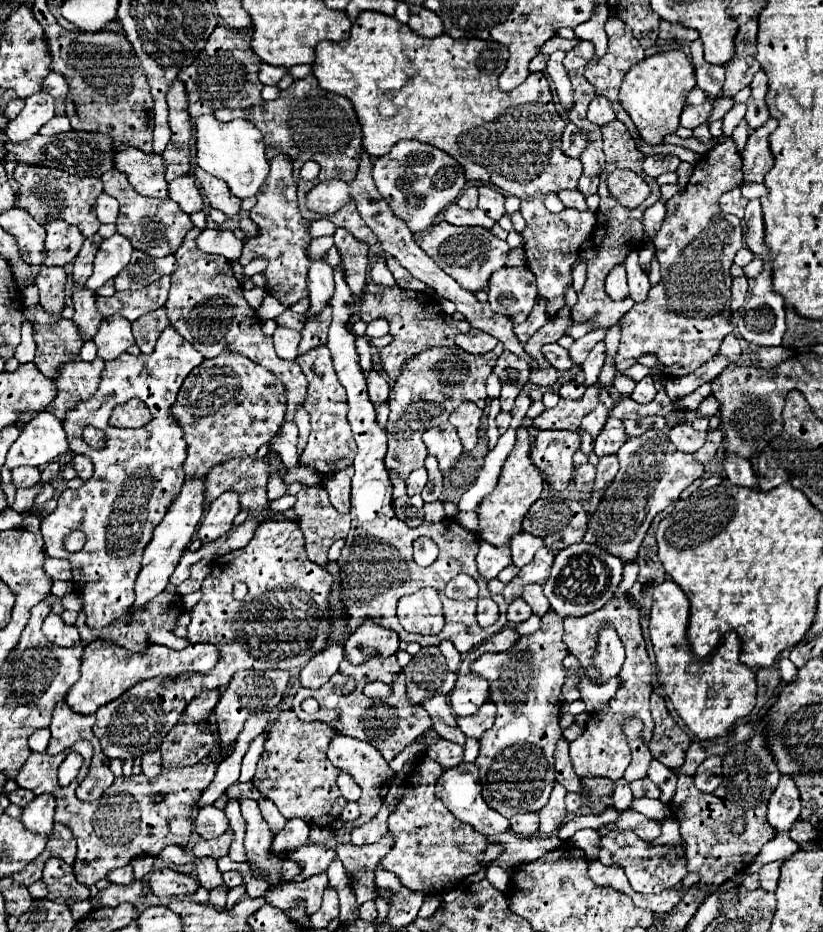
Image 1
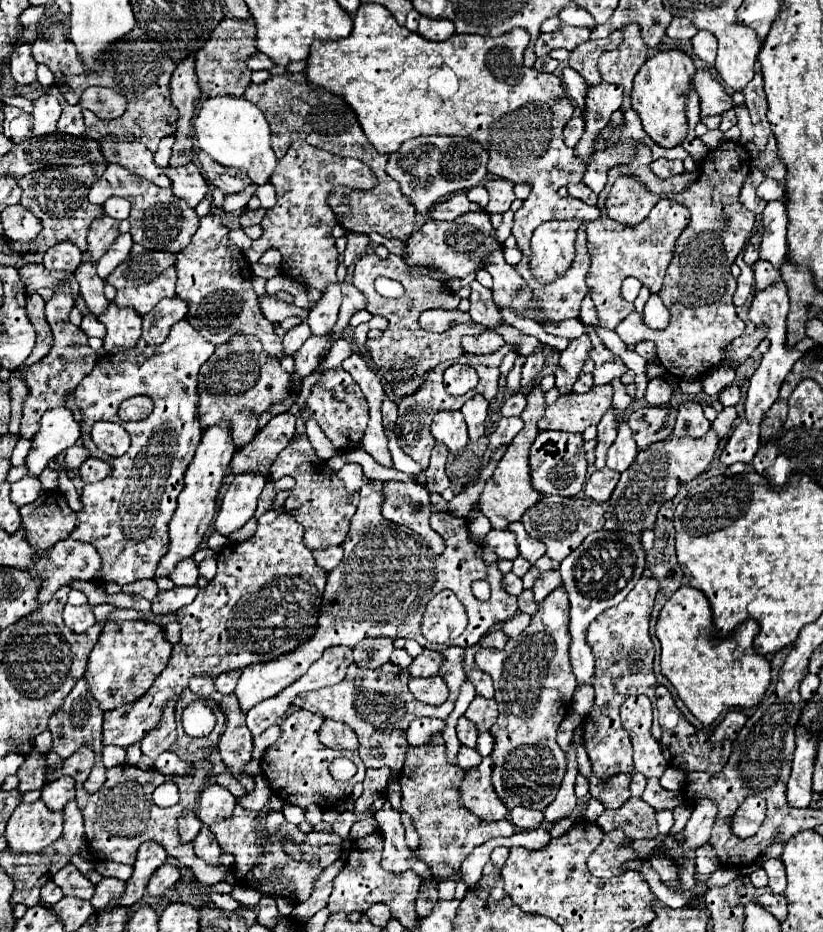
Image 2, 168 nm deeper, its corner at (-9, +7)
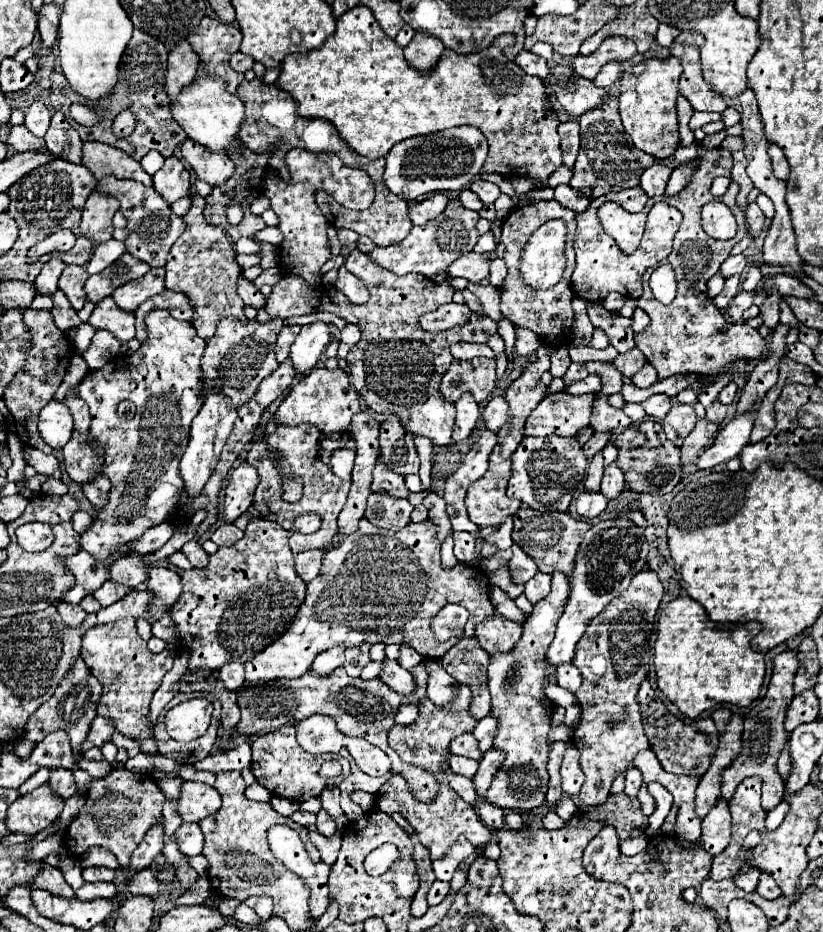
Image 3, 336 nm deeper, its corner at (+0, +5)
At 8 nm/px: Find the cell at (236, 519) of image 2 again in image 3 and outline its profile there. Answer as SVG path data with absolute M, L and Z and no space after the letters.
M240 463L230 473L228 485L224 489L224 523L234 523L252 505L258 481L256 469L248 463Z

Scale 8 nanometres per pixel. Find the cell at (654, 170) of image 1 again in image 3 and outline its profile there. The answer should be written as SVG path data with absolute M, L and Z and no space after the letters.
M654 163L650 169L646 169L646 173L640 177L640 187L646 191L646 195L654 197L654 195L664 195L666 183L672 175L672 169L662 165L662 163Z

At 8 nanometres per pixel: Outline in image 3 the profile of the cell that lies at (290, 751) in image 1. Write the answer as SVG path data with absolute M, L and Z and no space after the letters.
M284 725L276 731L270 731L270 733L256 737L252 741L252 771L254 771L254 777L258 779L258 783L264 785L272 795L290 799L294 803L302 803L302 801L308 801L312 797L320 797L320 793L328 785L328 781L318 775L318 769L326 759L338 759L344 767L342 777L350 775L350 765L342 755L338 755L338 753L324 753L324 755L306 753L298 745L294 725Z

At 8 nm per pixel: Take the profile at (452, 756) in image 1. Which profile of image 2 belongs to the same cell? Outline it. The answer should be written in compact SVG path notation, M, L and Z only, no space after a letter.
M461 747L457 759L459 759L459 767L461 767L463 771L473 769L473 767L477 767L477 765L483 761L483 757L477 755L477 751L475 751L475 749L469 749L469 747Z

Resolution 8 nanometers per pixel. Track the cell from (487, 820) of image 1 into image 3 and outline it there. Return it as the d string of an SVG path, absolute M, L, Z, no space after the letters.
M490 749L488 753L484 753L484 757L480 759L480 767L478 767L476 775L472 777L478 797L484 797L484 793L490 787L490 781L494 777L496 769L502 765L502 761L504 761L504 753L500 753L498 749Z

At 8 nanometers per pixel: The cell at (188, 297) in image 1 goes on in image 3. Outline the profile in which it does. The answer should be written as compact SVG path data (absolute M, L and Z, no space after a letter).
M192 193L192 207L184 215L186 231L172 245L166 261L166 289L184 293L194 307L192 327L198 331L198 337L212 339L218 323L224 317L238 317L246 321L244 301L238 295L238 279L242 277L242 267L236 263L236 251L226 237L226 231L220 225L210 225L204 219L204 199L198 193Z

